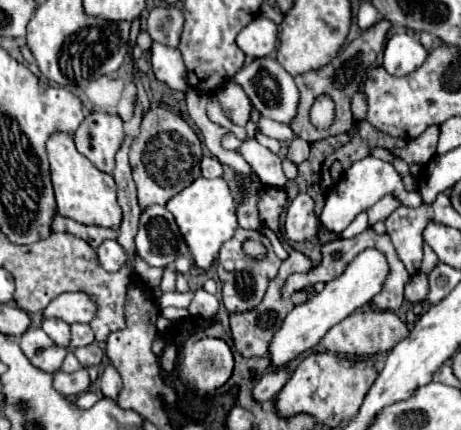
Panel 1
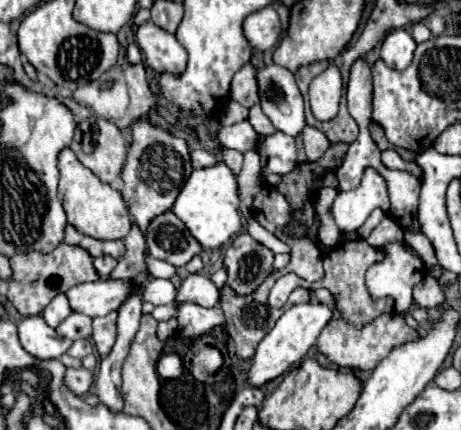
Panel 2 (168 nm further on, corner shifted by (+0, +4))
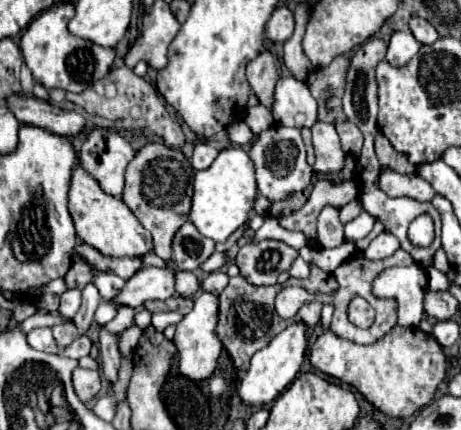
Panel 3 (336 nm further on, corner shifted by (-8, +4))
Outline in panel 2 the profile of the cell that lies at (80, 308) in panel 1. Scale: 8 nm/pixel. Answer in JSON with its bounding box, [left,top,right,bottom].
[66,280,132,316]

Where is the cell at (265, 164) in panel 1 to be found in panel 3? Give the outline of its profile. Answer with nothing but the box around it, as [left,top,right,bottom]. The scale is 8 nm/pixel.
[226,120,254,146]

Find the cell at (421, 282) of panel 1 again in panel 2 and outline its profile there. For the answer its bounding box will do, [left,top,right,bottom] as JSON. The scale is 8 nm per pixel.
[414,274,444,308]

